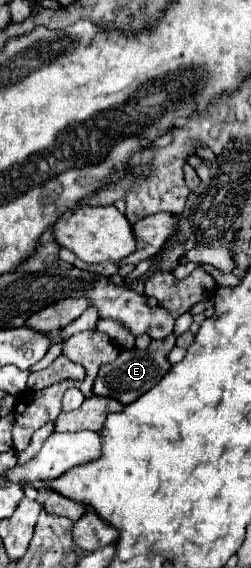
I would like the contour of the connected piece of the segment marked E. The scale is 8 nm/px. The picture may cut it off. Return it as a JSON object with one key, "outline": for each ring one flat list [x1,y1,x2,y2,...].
{"outline":[[170,334,164,340,152,340,148,350,138,350,138,348,122,350,116,362,100,368,100,376,96,378,94,388,92,388,94,394,96,396,112,396,112,398,120,400,122,404,136,402,136,398,140,398,144,392,154,388,160,382,160,378,164,378,164,374,170,370,168,354,174,346,176,346,176,336]]}

